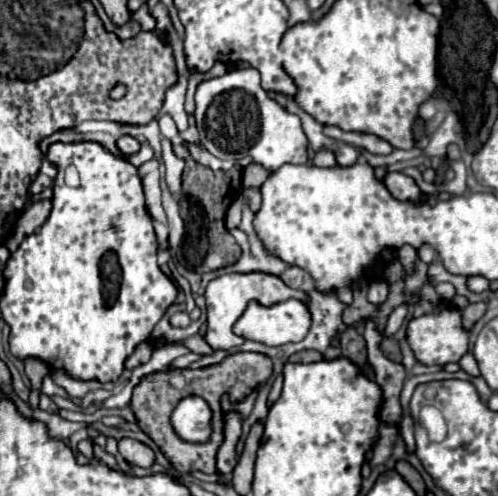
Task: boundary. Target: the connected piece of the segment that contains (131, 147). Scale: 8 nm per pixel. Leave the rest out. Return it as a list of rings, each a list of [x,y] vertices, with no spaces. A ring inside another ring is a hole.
[[[130,135],[120,137],[116,145],[118,145],[118,149],[120,149],[120,153],[122,153],[124,157],[130,157],[130,155],[138,153],[138,141],[136,141],[134,137],[130,137]]]

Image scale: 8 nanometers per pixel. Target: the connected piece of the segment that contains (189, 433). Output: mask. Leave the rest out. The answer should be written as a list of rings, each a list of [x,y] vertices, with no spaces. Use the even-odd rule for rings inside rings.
[[[190,395],[174,409],[174,431],[190,443],[202,443],[210,437],[210,407],[202,397]]]

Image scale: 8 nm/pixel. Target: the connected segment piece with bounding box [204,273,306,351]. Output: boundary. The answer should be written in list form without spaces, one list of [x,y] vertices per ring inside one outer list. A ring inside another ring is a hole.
[[[230,273],[230,275],[220,275],[218,279],[210,281],[206,287],[206,301],[208,301],[208,331],[206,331],[206,343],[218,351],[218,349],[228,349],[228,347],[238,347],[244,343],[242,337],[234,335],[234,323],[242,317],[242,313],[246,311],[250,301],[256,301],[264,307],[270,307],[274,303],[282,303],[286,299],[304,299],[304,293],[298,293],[290,287],[286,287],[282,283],[280,277],[274,275],[266,275],[266,273],[248,273],[248,275],[240,275],[240,273]]]

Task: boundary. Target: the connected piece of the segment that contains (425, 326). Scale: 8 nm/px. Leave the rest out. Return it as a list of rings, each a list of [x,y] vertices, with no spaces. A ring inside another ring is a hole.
[[[442,307],[438,315],[424,315],[420,319],[412,319],[408,323],[406,339],[416,355],[416,359],[424,365],[446,365],[452,361],[460,361],[468,351],[468,333],[462,329],[460,313],[452,307]]]

